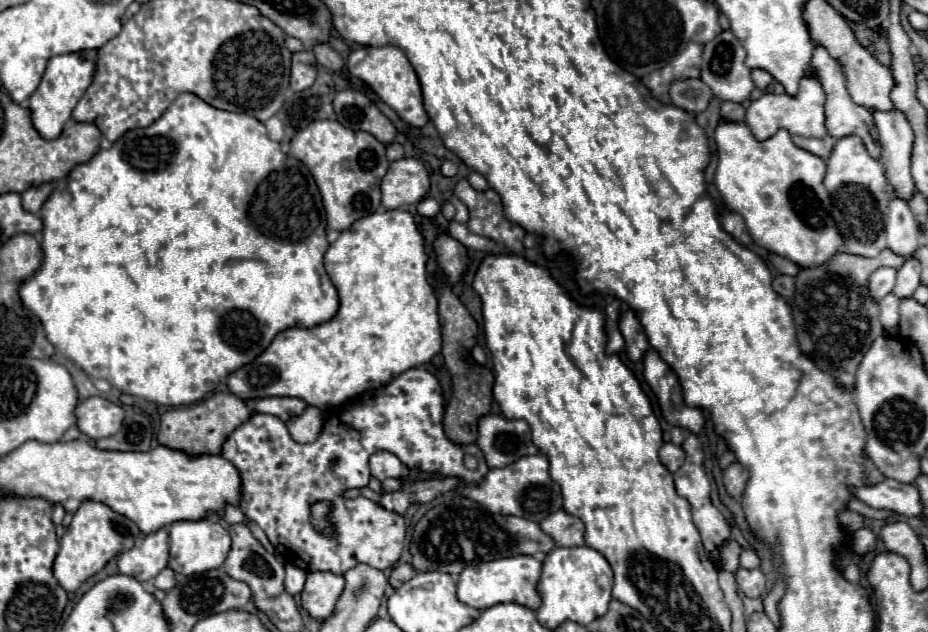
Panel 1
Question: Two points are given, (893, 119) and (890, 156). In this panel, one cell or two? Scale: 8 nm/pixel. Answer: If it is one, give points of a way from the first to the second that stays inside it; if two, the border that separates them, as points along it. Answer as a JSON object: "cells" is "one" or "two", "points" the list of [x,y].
{"cells":"one","points":[[887,128]]}

